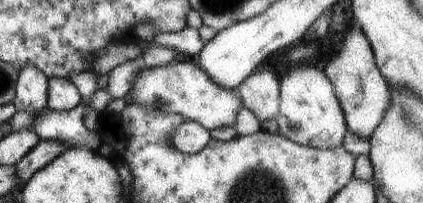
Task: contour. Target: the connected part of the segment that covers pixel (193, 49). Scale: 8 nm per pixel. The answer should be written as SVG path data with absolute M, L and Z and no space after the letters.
M189 27L183 30L183 32L178 32L177 34L169 33L155 33L153 40L150 41L151 46L167 46L167 48L173 48L177 50L181 57L188 57L189 59L195 59L196 56L205 48L205 42L199 34L199 30Z

